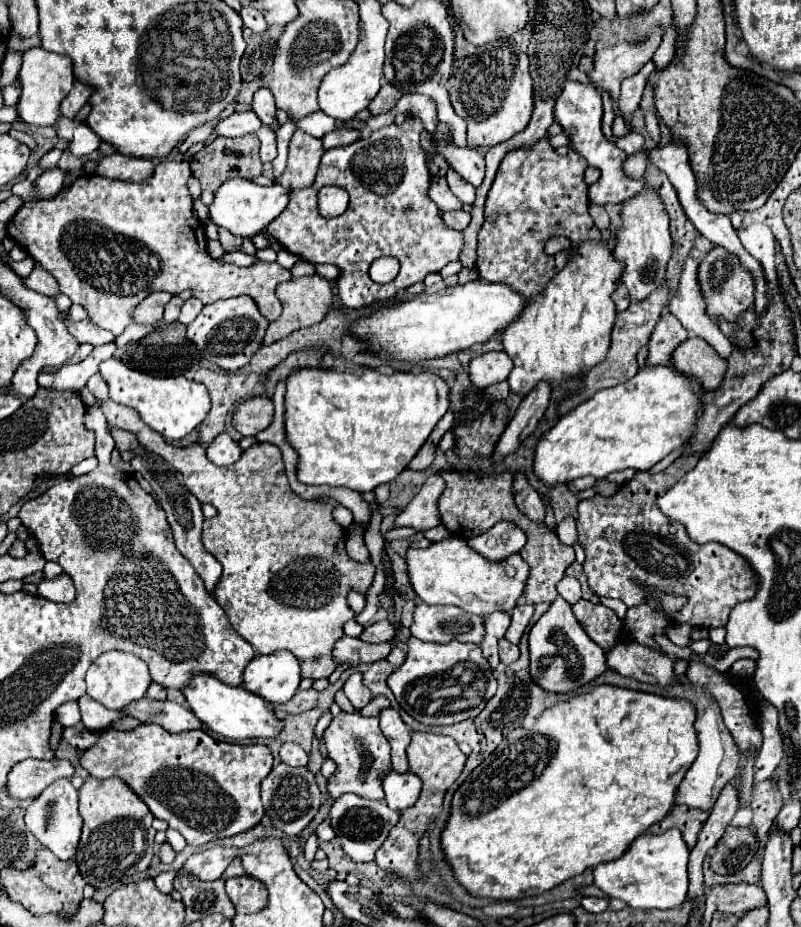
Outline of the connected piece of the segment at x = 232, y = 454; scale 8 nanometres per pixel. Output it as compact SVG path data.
M227 432L219 434L209 446L207 446L207 458L217 464L217 466L229 466L231 462L237 462L237 458L241 456L241 448L235 440L231 440L231 436Z

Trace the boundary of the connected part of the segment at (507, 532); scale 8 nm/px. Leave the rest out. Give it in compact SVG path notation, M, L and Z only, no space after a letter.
M501 522L479 536L467 538L467 544L485 560L501 562L512 554L521 552L525 540L525 532L521 532L513 522Z

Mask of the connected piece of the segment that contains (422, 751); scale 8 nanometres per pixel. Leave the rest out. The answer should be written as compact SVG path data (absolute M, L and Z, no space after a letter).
M413 732L411 734L411 744L407 746L407 758L409 758L409 770L417 774L423 780L421 794L417 802L401 812L401 820L393 826L389 832L387 840L375 854L375 862L379 868L395 872L401 878L407 880L417 880L417 848L419 848L419 838L427 830L427 824L435 820L435 816L441 812L441 802L447 792L447 788L459 778L467 756L459 750L457 742L451 736L443 734L433 734L433 732Z

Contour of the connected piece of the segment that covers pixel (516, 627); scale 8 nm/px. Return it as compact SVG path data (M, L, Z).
M517 604L513 608L513 612L511 612L511 626L509 626L507 634L505 634L505 638L511 644L519 644L519 638L525 632L531 616L533 616L533 606L531 604Z

